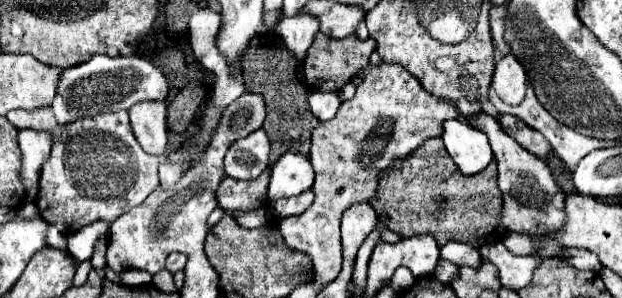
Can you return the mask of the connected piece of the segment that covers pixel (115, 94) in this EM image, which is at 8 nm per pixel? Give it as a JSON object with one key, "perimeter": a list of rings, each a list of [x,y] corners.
{"perimeter":[[[95,55],[91,61],[63,71],[51,109],[55,121],[59,125],[65,125],[79,117],[95,117],[107,111],[129,109],[141,101],[165,101],[167,95],[169,95],[167,75],[151,61],[137,55],[131,57]]]}

